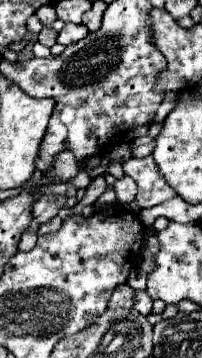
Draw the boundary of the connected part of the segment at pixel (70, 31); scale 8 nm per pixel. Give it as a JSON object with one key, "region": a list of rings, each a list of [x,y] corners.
{"region":[[[68,22],[68,24],[60,30],[60,34],[58,34],[58,44],[70,46],[70,44],[82,40],[86,34],[88,34],[88,28],[86,28],[84,24],[72,24],[72,22]]]}

